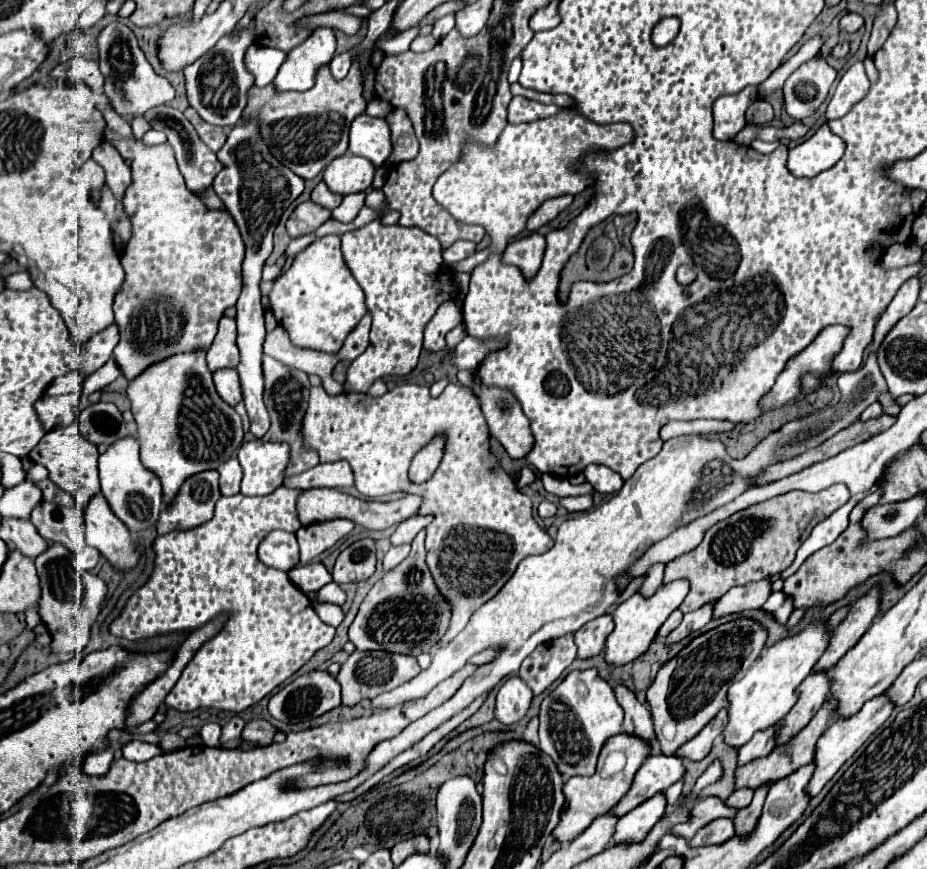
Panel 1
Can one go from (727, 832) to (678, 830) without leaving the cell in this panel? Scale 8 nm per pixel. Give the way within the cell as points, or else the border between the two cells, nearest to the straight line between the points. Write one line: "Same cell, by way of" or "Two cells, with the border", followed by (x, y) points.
Two cells, with the border (688, 840), (691, 840), (700, 828), (708, 825), (711, 821), (715, 821), (715, 819), (729, 818), (733, 820)

